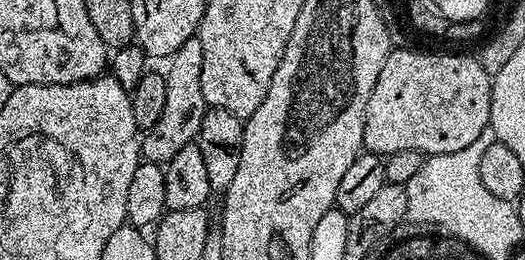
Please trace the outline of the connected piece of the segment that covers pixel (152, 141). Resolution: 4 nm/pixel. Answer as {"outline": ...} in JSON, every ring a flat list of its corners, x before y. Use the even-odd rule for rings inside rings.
{"outline":[[199,36,186,39,178,51,167,58,164,82,166,83,166,107,162,111,158,123,143,134,140,151,145,161,166,163,182,151,182,147,195,142,198,131,202,127,204,113,210,106,202,95,202,43]]}

